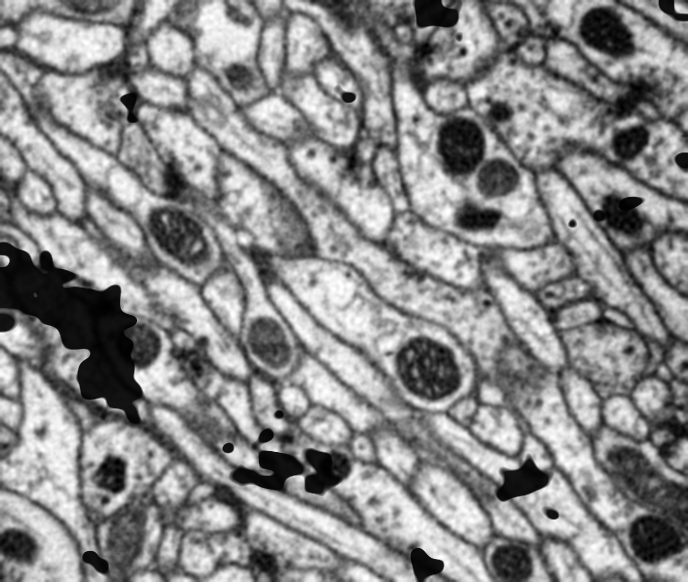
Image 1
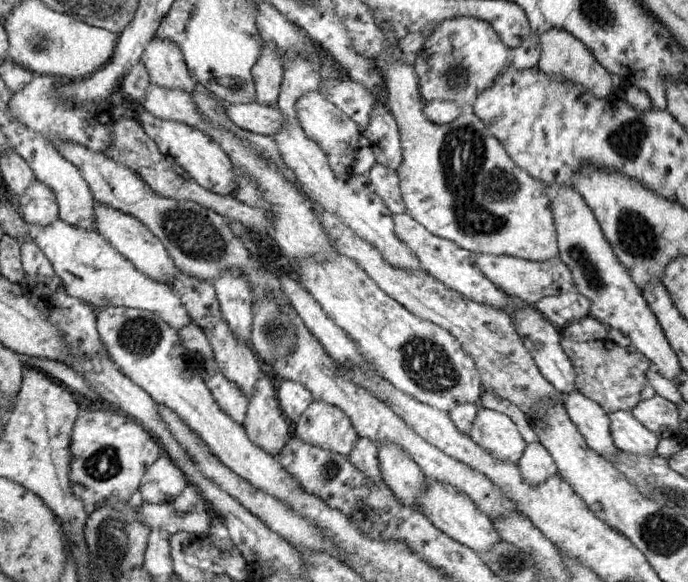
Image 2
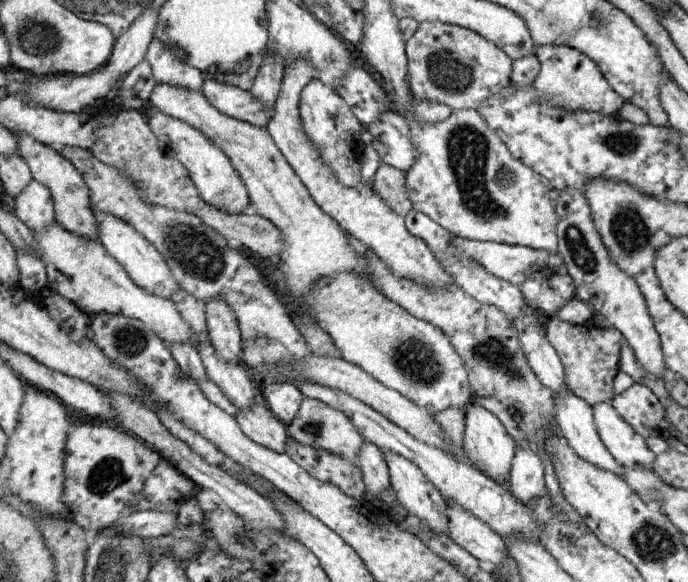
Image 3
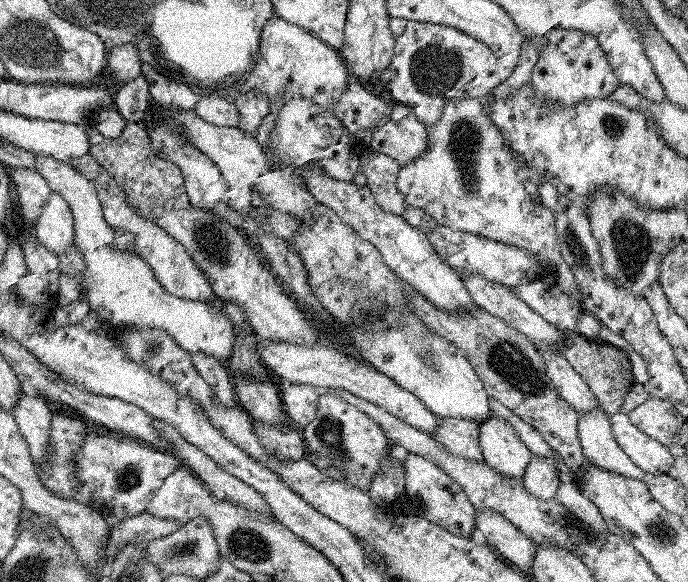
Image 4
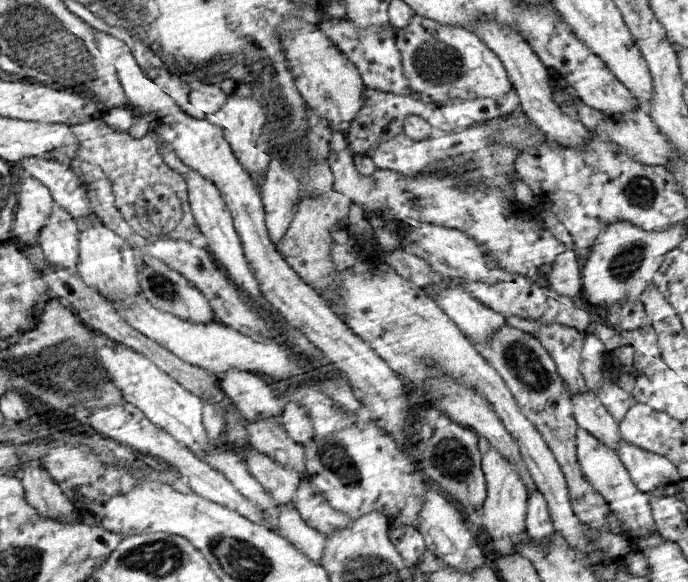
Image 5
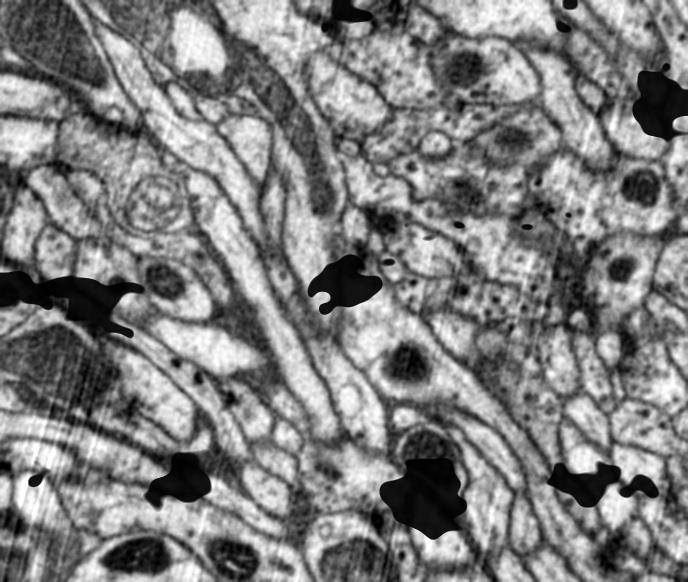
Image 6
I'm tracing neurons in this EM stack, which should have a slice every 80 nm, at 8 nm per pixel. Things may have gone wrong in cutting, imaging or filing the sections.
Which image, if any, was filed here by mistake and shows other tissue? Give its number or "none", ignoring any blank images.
none

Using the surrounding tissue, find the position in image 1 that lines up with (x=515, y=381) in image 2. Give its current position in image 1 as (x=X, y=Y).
(x=511, y=375)

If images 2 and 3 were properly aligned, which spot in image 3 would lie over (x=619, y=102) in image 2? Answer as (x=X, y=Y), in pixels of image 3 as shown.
(x=624, y=114)

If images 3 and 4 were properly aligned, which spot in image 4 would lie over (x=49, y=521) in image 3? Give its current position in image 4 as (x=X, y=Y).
(x=76, y=519)

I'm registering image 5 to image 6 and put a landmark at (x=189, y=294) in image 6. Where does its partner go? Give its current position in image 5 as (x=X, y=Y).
(x=193, y=301)

